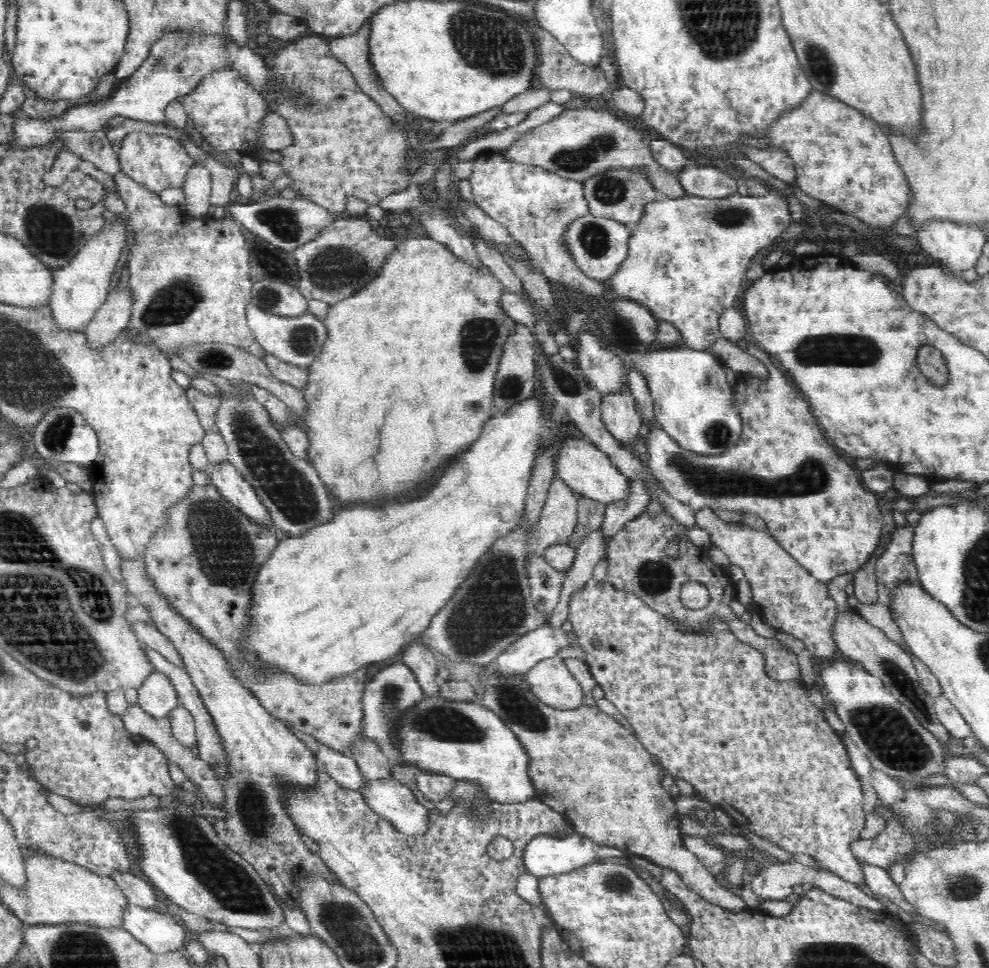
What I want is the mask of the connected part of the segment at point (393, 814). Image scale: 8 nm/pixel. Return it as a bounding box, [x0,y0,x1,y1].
[358,779,429,836]

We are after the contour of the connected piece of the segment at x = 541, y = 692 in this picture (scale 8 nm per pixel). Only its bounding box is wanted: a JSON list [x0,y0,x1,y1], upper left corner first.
[523,655,584,709]

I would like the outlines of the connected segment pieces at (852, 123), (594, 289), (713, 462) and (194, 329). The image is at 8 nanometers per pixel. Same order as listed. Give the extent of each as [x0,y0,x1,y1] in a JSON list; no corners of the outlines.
[[767,92,913,227],[469,152,611,298],[648,346,892,583],[111,171,265,358]]

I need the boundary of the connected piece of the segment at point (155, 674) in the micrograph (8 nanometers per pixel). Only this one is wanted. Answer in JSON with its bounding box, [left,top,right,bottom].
[137,670,179,717]

